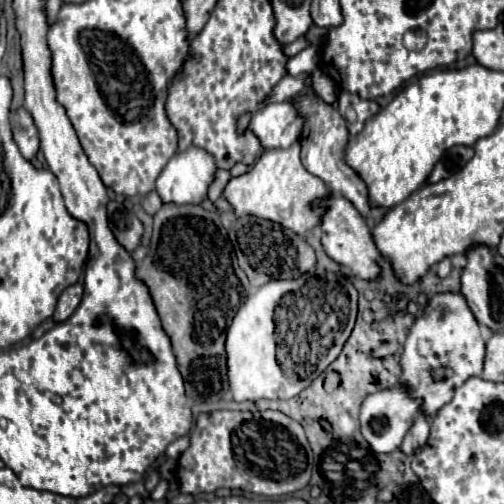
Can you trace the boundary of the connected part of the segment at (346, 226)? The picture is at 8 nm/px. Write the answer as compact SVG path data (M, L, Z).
M328 195L326 199L320 199L316 203L326 207L320 229L322 229L322 245L324 245L324 251L328 253L328 257L332 257L340 265L346 265L354 277L366 279L366 281L376 281L382 271L378 265L380 251L374 245L372 229L366 225L366 219L354 209L354 205L350 201L346 201L344 197L338 197L338 195Z

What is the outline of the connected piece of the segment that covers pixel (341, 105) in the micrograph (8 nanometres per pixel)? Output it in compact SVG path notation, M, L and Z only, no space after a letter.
M342 91L338 97L338 111L346 119L350 135L358 135L364 129L366 119L370 119L374 113L378 113L378 109L380 109L380 105L376 101L360 99L358 95L348 93L348 91Z

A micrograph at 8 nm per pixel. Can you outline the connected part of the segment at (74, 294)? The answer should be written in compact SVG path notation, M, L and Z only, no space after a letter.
M74 283L70 287L66 287L58 299L58 305L56 305L56 311L54 311L54 321L66 321L74 309L78 307L82 299L82 285L80 283Z

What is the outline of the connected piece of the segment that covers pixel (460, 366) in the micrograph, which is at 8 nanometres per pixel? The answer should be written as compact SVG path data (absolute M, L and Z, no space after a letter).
M438 293L410 329L402 353L402 369L404 369L402 383L410 387L414 397L422 397L424 401L422 413L426 417L432 417L442 405L446 405L452 399L456 387L460 387L468 377L482 373L482 363L484 363L484 339L480 335L478 321L474 319L470 307L466 305L466 299L460 293Z

